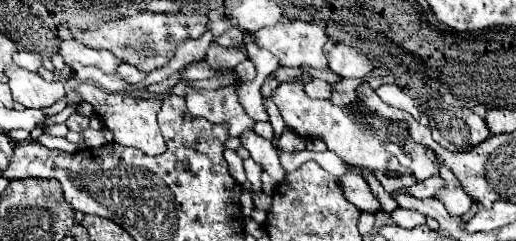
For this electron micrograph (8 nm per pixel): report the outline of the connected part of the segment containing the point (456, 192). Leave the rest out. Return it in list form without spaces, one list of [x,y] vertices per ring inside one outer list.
[[[447,166],[439,170],[439,176],[445,180],[445,186],[441,186],[433,198],[441,200],[451,216],[463,216],[469,210],[473,198],[463,190],[459,180]]]

